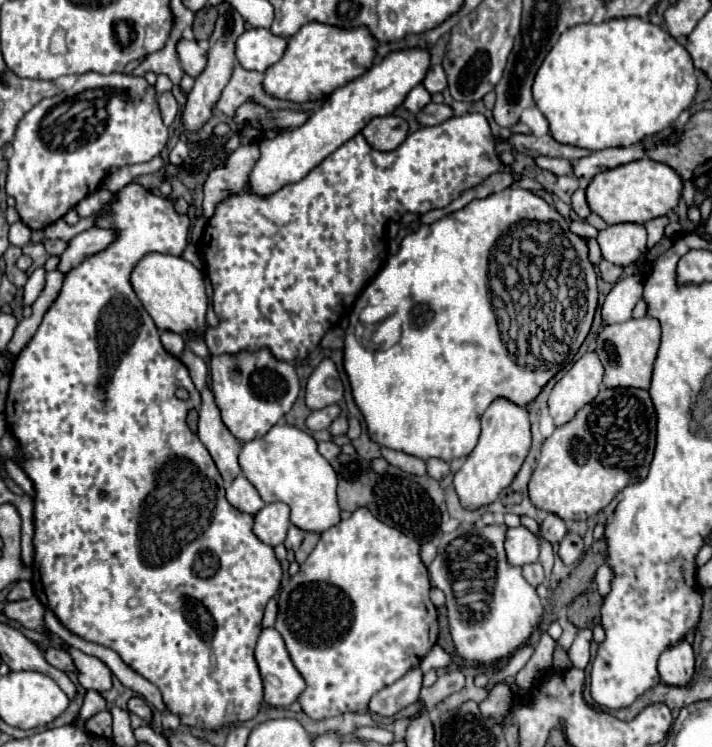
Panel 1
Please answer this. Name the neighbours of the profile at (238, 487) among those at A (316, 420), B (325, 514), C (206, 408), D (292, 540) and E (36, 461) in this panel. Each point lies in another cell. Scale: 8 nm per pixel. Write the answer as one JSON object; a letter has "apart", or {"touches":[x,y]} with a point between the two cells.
{"A":"apart","B":{"touches":[254,487]},"C":{"touches":[234,479]},"D":"apart","E":{"touches":[234,506]}}

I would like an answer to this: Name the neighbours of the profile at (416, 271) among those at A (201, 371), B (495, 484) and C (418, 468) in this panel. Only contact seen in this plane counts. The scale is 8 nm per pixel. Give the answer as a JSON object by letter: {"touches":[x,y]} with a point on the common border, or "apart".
{"A":"apart","B":{"touches":[484,412]},"C":{"touches":[404,452]}}

